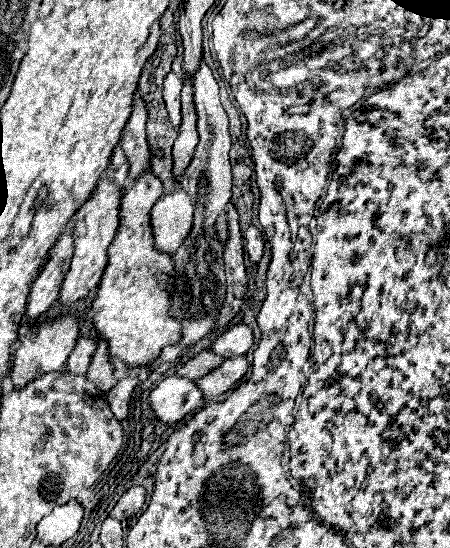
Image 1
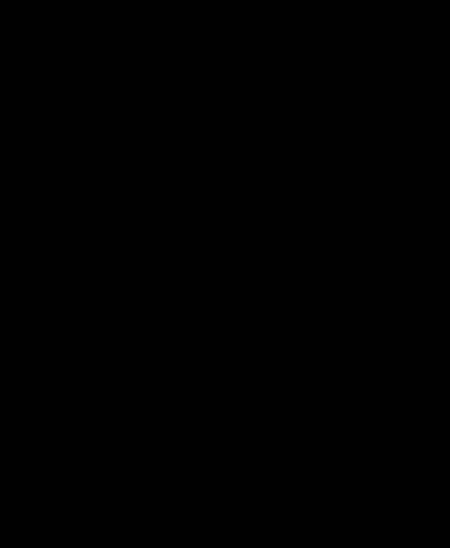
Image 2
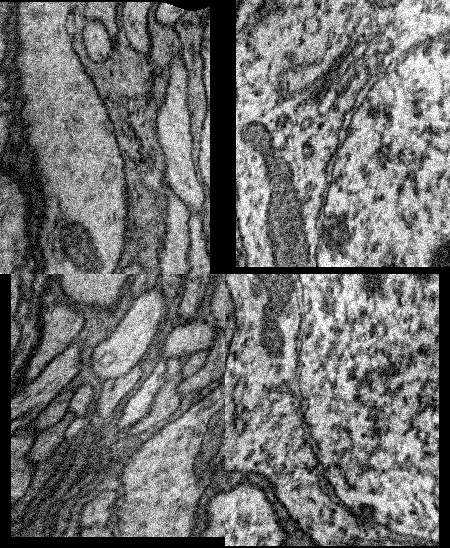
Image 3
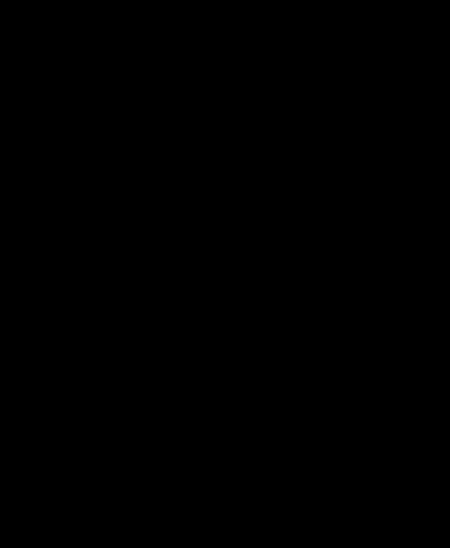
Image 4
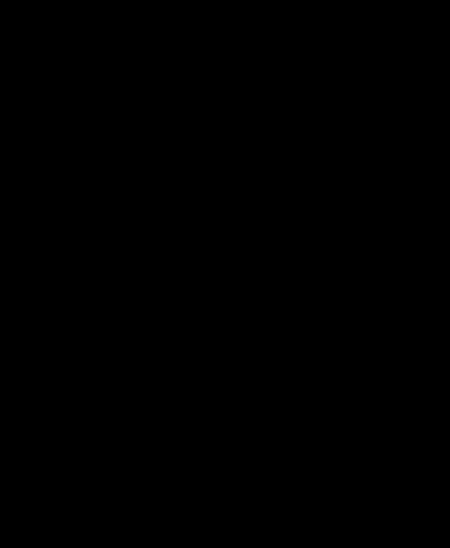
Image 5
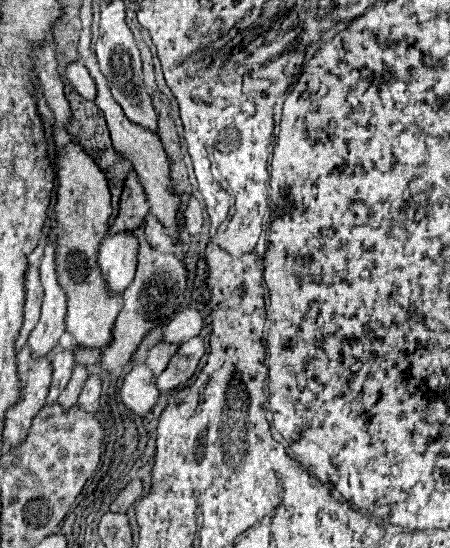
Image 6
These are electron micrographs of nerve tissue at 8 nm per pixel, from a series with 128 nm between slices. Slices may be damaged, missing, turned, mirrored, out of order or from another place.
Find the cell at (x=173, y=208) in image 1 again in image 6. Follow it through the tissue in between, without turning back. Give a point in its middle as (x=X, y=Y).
(x=119, y=255)

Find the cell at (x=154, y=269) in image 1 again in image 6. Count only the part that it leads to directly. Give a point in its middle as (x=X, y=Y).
(x=83, y=208)

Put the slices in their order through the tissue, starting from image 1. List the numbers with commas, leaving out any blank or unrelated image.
1, 6, 3

